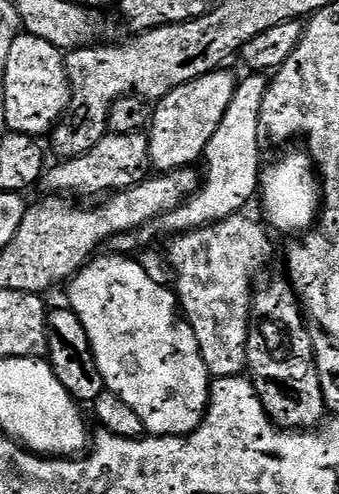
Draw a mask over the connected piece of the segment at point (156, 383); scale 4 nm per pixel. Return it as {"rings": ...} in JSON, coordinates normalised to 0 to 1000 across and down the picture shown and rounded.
{"rings":[[[345,510],[274,520],[204,569],[198,617],[260,676],[265,715],[283,729],[304,783],[322,796],[354,802],[354,810],[366,810],[366,818],[413,842],[434,881],[543,887],[602,850],[608,824],[619,818],[625,767],[602,737],[602,721],[590,721],[578,672],[566,672],[560,654],[531,640],[522,593],[499,577],[475,579],[395,526]]]}

